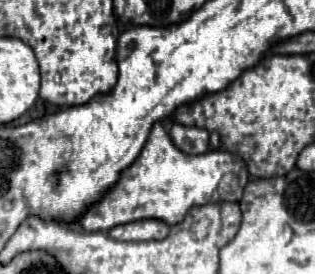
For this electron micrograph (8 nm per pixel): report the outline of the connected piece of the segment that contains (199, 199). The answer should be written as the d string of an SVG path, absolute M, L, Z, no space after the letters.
M157 122L139 158L127 170L123 170L119 182L101 198L101 202L93 204L81 216L79 224L87 232L107 232L113 226L145 218L163 220L169 226L175 226L193 206L203 206L209 202L239 202L247 180L249 174L239 156L223 150L197 156L185 154L171 142L165 126Z

